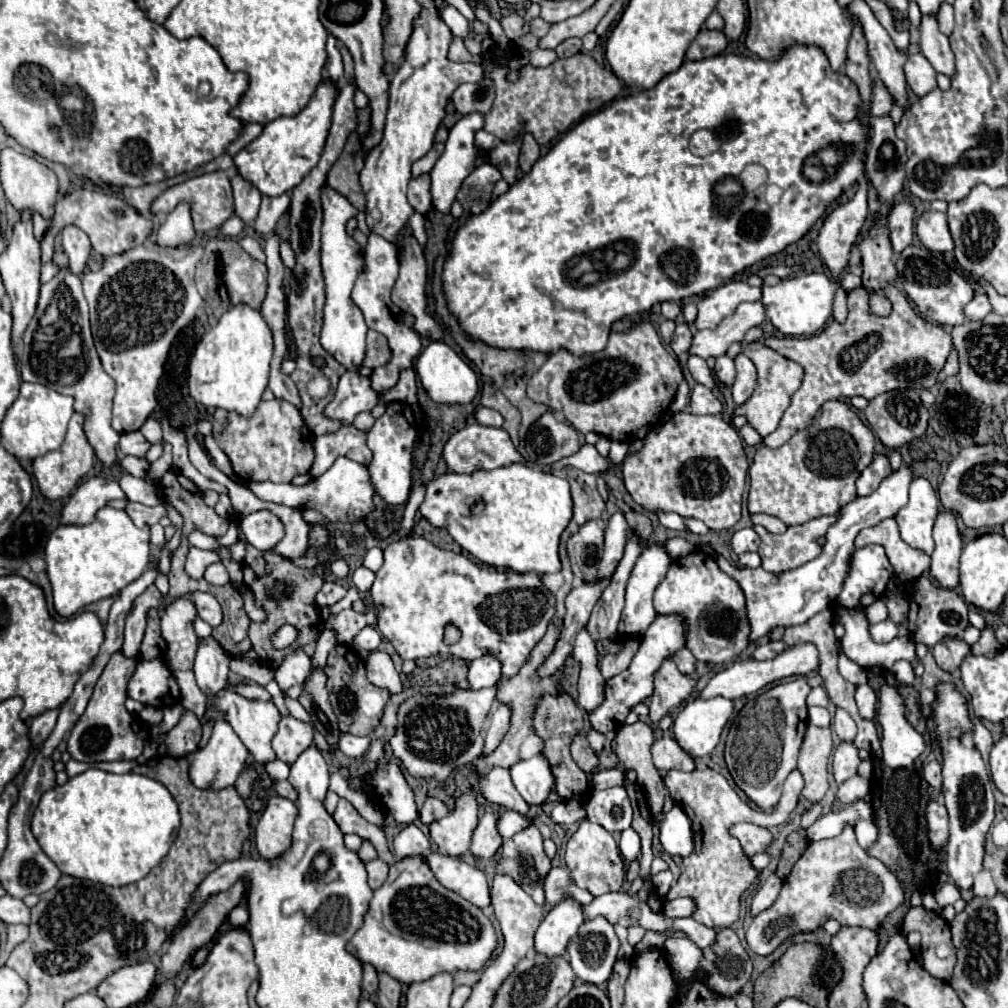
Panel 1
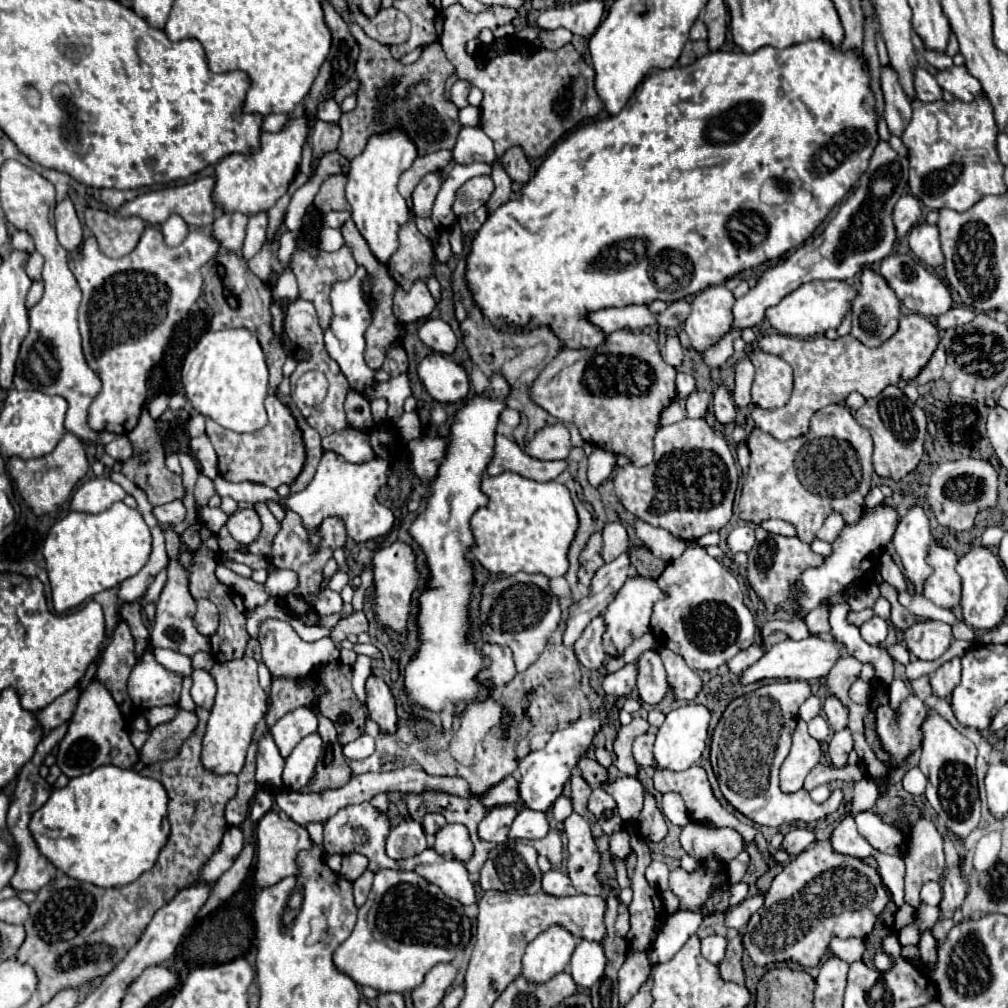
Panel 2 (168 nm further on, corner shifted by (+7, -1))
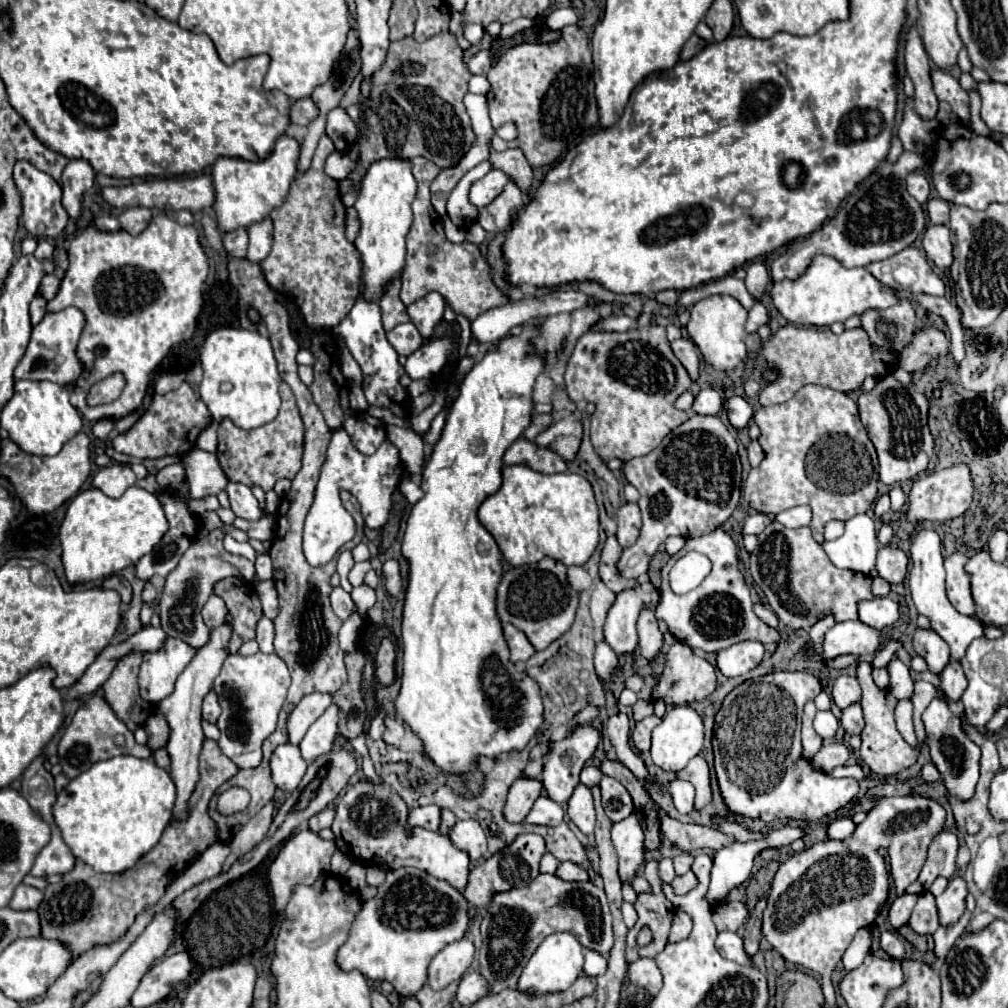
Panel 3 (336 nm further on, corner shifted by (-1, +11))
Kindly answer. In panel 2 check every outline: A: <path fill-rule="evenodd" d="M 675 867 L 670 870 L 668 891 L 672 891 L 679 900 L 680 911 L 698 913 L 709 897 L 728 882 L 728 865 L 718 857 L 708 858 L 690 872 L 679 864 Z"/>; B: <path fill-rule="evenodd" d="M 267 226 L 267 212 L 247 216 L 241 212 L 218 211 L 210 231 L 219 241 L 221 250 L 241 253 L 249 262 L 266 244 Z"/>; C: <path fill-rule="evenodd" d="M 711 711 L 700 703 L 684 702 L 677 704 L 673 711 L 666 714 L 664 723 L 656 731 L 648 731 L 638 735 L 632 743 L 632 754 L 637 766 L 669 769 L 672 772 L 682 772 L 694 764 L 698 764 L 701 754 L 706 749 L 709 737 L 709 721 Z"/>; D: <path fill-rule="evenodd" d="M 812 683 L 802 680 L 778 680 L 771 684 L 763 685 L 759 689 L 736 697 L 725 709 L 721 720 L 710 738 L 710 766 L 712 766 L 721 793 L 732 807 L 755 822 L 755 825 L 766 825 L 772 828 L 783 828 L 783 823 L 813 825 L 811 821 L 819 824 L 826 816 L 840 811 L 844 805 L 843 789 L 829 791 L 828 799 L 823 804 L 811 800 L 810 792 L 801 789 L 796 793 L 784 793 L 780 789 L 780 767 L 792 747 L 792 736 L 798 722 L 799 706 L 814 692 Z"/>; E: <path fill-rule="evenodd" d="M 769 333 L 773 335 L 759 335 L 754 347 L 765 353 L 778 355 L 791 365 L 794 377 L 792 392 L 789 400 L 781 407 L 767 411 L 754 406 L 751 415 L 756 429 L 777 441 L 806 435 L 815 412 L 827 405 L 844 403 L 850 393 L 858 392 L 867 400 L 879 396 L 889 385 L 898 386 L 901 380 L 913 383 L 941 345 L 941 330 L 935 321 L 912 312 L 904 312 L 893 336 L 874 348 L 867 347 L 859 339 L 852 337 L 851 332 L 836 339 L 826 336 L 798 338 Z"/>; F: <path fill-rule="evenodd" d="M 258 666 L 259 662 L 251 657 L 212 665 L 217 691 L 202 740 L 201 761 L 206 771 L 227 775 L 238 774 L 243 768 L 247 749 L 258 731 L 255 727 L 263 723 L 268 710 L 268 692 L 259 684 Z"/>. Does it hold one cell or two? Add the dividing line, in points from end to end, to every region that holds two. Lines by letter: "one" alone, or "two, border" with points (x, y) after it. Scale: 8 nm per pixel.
A: one
B: two, border (249, 216), (245, 234), (241, 252)
C: two, border (655, 731), (652, 755), (656, 767)
D: one
E: one
F: one

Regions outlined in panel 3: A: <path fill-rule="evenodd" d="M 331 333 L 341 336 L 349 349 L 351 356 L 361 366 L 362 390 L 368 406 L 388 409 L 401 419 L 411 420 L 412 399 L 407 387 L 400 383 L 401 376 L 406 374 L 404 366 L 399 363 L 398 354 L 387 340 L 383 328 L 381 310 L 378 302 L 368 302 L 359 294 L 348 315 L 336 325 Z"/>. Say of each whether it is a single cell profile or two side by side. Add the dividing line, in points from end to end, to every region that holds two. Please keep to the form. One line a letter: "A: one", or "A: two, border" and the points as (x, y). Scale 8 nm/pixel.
A: one

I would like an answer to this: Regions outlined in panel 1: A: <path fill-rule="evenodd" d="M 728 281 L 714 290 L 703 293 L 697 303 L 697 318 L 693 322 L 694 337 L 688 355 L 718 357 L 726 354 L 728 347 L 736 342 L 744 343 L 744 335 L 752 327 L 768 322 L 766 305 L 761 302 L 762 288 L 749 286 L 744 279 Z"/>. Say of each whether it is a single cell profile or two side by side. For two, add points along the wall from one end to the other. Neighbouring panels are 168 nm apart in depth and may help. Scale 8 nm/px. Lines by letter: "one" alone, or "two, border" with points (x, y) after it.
A: two, border (760, 300), (744, 301), (713, 328), (694, 331)

